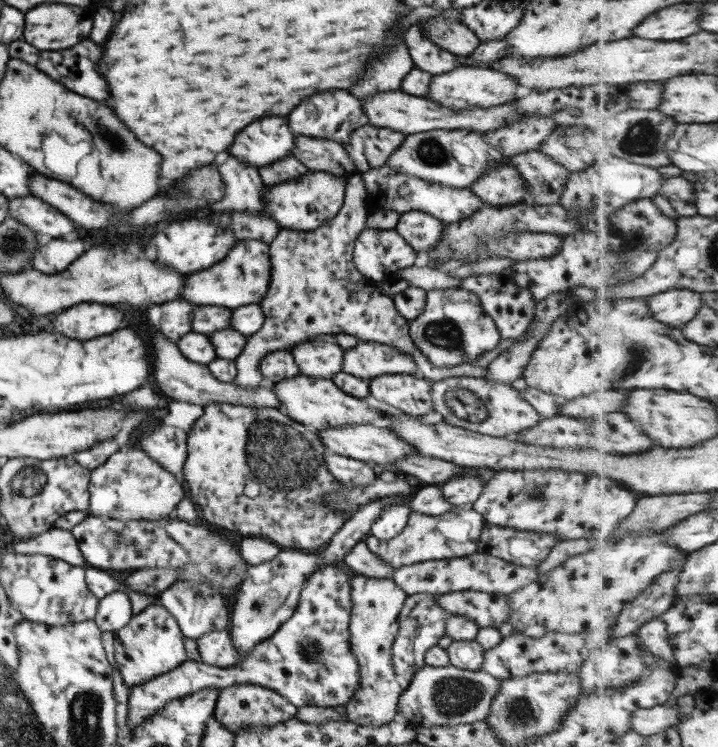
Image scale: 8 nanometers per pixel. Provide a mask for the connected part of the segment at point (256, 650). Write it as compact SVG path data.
M326 566L314 572L306 582L300 592L300 600L294 614L282 623L270 638L264 642L255 644L253 650L247 653L245 658L241 658L232 667L214 667L204 664L201 660L183 662L175 670L170 670L166 674L156 676L143 684L130 687L130 697L128 697L128 709L126 718L128 728L136 730L142 722L152 719L168 703L185 698L190 694L198 693L203 688L216 687L219 690L232 685L258 685L266 686L270 690L280 693L287 702L293 706L334 708L345 706L352 698L354 690L360 686L360 666L357 658L354 657L350 644L350 612L352 610L352 587L350 578L335 566Z

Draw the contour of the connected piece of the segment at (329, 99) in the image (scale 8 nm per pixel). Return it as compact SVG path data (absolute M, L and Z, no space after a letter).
M332 90L326 94L316 94L314 98L306 98L306 102L296 106L292 110L292 114L288 116L288 126L292 132L302 134L302 136L310 136L310 138L332 140L341 145L350 140L354 130L364 125L368 125L368 115L362 112L360 100L344 90L338 90L338 92Z

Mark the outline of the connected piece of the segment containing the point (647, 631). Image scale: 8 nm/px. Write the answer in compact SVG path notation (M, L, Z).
M664 619L650 620L638 630L637 634L656 657L668 661L672 667L682 668L677 660L677 650L673 646L668 623Z

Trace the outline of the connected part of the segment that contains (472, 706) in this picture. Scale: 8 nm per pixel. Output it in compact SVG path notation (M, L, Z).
M424 665L413 675L409 685L402 691L397 703L398 718L409 725L456 726L485 720L490 702L498 695L499 680L484 671L461 670L456 666Z

